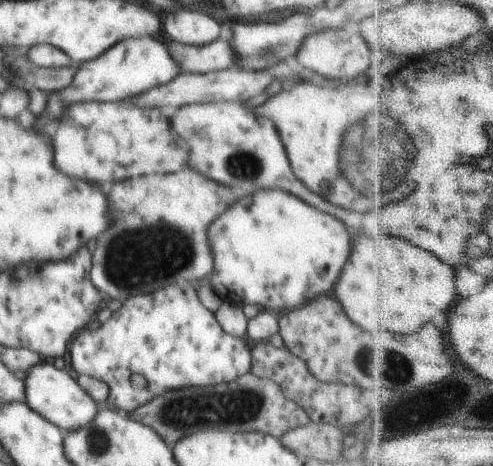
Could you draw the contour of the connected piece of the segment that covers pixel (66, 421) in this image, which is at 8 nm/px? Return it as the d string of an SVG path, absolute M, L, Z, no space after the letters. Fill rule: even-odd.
M42 360L36 366L32 366L26 372L24 379L25 403L64 432L68 430L81 430L84 426L90 426L98 414L99 406L90 398L88 392L80 388L76 379L64 369L56 368L52 361Z

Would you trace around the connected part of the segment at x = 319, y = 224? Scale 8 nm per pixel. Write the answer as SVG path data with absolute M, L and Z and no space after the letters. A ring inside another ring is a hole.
M258 190L258 194L230 204L210 224L208 236L212 240L214 252L214 270L210 274L214 284L220 284L232 292L237 304L255 304L262 310L277 313L284 309L295 309L304 302L330 292L352 250L352 235L346 230L344 222L326 212L320 212L318 208L312 208L298 196L292 196L284 190Z

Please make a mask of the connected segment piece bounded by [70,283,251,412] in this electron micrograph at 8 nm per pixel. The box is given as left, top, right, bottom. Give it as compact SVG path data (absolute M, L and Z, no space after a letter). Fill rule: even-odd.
M181 283L170 285L162 290L156 290L152 294L140 294L128 298L120 310L114 312L114 316L98 326L96 330L84 330L78 334L70 346L70 362L78 376L90 376L106 380L110 394L108 402L119 411L129 411L142 404L146 404L150 398L162 394L170 388L182 388L182 386L208 386L208 384L220 384L230 382L234 378L240 378L251 372L251 343L247 339L241 339L226 334L214 314L204 308L196 293L198 284ZM138 374L146 380L144 390L134 388L132 376Z

